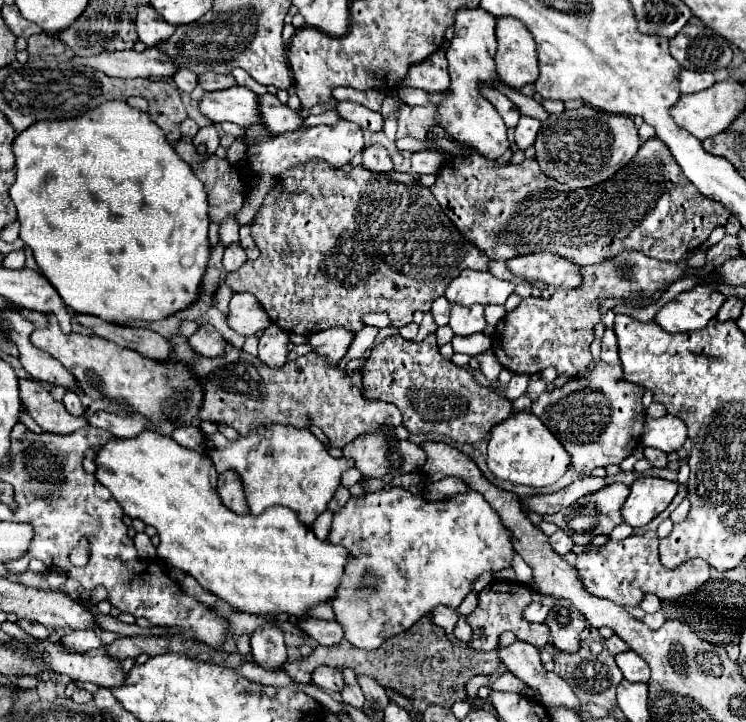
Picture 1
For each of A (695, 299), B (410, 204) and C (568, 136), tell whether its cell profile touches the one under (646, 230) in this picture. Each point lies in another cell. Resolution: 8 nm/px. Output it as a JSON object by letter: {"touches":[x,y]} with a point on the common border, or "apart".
{"A":"apart","B":{"touches":[456,225]},"C":{"touches":[585,187]}}

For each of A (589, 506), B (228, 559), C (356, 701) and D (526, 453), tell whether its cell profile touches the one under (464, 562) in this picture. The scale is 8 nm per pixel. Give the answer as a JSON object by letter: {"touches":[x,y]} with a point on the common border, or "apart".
{"A":"apart","B":{"touches":[344,566]},"C":"apart","D":"apart"}

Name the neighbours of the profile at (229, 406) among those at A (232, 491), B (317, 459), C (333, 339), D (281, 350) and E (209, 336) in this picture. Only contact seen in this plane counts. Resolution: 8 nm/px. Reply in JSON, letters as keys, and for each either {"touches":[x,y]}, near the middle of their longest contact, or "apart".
{"A":"apart","B":{"touches":[274,424]},"C":{"touches":[325,357]},"D":{"touches":[268,365]},"E":{"touches":[203,355]}}

